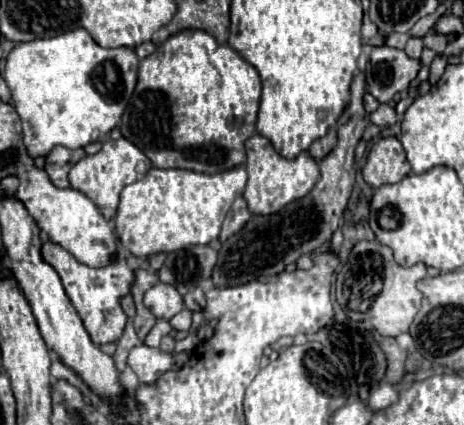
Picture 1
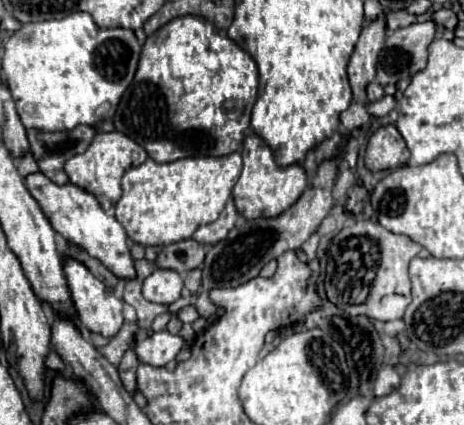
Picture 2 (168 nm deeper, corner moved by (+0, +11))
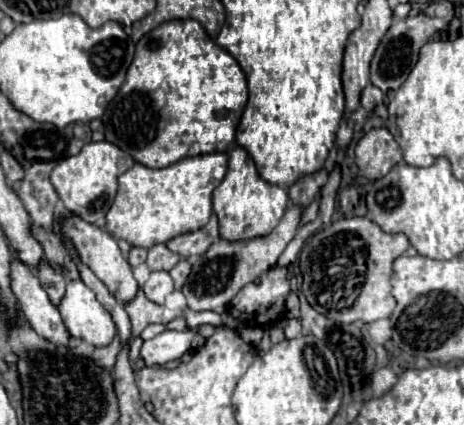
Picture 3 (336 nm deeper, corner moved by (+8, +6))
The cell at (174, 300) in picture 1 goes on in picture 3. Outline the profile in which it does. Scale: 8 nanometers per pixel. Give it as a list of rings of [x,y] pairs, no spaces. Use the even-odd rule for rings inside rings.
[[[151,272],[149,280],[143,284],[143,292],[151,302],[163,304],[165,296],[173,292],[173,280],[169,272]]]

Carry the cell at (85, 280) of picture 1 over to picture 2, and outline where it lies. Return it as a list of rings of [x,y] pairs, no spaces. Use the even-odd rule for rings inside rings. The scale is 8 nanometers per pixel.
[[[65,257],[63,259],[63,269],[65,269],[67,283],[69,283],[73,307],[77,311],[79,327],[89,329],[91,333],[101,333],[103,337],[113,337],[123,325],[123,301],[113,297],[111,289],[107,289],[97,277],[93,277],[91,271],[85,265],[81,265],[79,261]]]

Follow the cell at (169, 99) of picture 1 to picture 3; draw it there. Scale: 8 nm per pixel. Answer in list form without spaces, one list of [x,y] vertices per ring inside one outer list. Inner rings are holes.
[[[169,20],[163,22],[161,26],[157,26],[155,30],[151,30],[149,34],[145,34],[139,42],[137,42],[137,50],[135,50],[135,58],[127,70],[127,78],[121,86],[121,90],[117,92],[117,96],[113,98],[111,106],[107,108],[107,112],[103,114],[103,124],[105,124],[105,140],[119,146],[121,150],[125,150],[127,154],[131,154],[139,164],[147,166],[147,168],[167,168],[169,164],[175,164],[177,160],[189,158],[189,156],[199,156],[199,154],[213,154],[213,152],[227,152],[227,148],[233,144],[235,140],[235,132],[241,120],[241,114],[245,110],[247,104],[247,78],[241,70],[241,66],[237,64],[237,60],[223,50],[219,44],[215,44],[207,32],[201,28],[201,24],[197,20]]]

